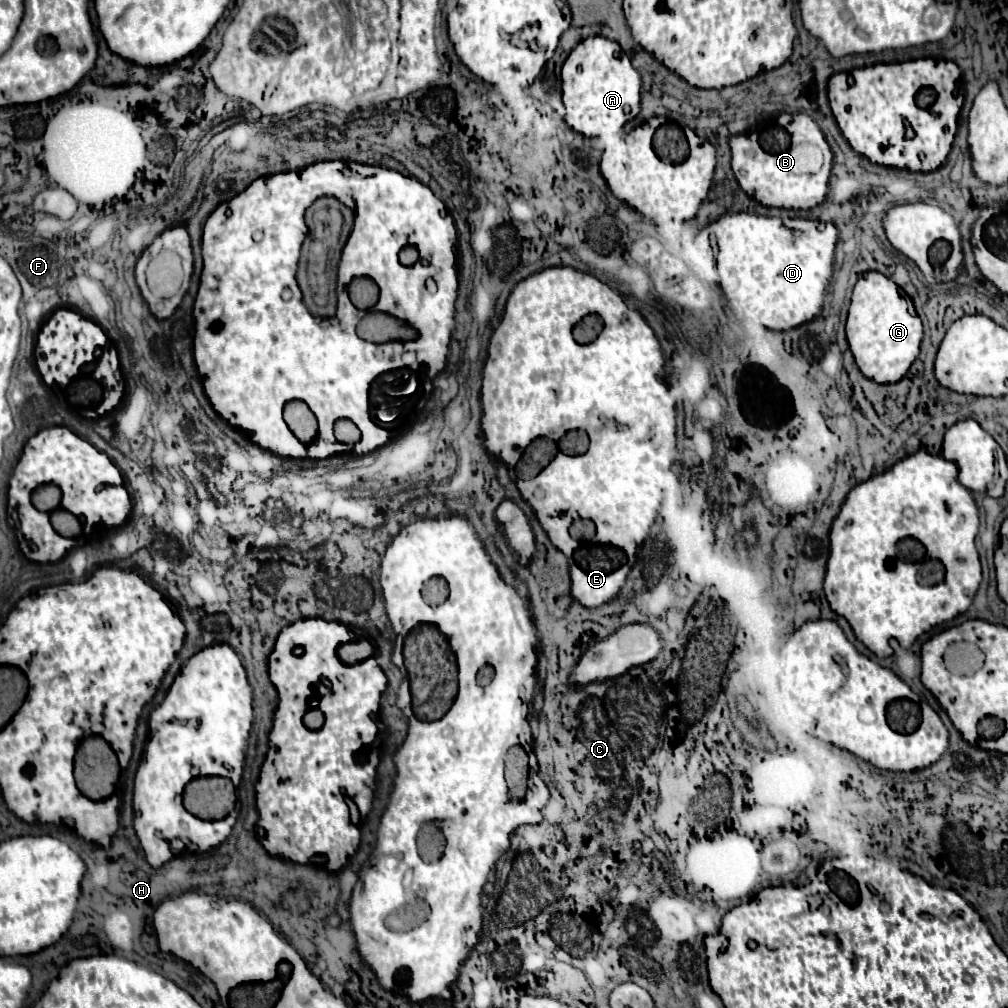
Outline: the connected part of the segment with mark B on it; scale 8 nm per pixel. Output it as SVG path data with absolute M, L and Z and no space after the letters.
M782 114L778 124L734 134L730 136L730 152L740 188L762 206L810 210L828 192L832 152L818 124L806 114Z

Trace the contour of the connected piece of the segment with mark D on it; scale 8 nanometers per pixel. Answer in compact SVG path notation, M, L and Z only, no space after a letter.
M724 214L710 224L718 240L716 274L728 304L772 330L790 330L814 320L832 276L836 226L804 218Z

